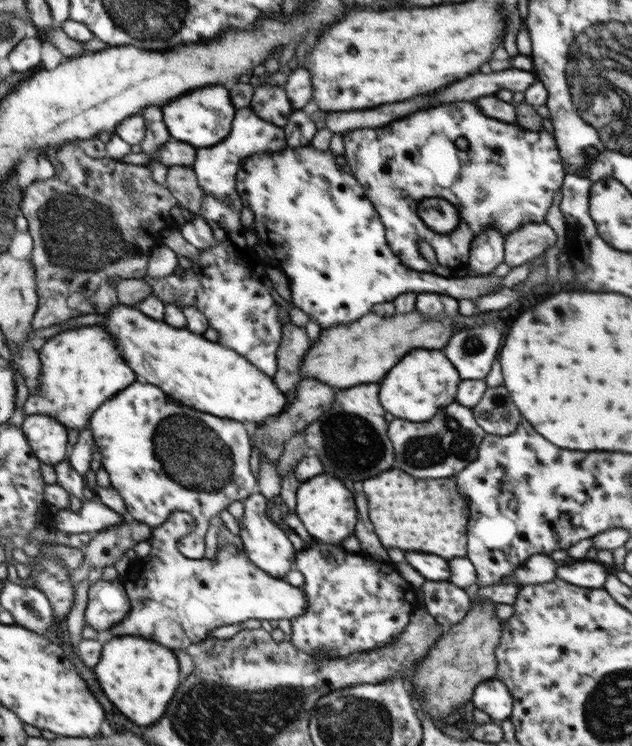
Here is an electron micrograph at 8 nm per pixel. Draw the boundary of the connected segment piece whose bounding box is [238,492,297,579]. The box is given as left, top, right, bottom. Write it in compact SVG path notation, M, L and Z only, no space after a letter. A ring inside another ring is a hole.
M259 492L248 495L243 500L244 515L238 520L240 525L240 538L244 549L242 554L260 570L264 570L266 574L274 576L274 578L285 579L286 574L290 570L296 569L296 551L286 533L271 520L269 516L270 501Z

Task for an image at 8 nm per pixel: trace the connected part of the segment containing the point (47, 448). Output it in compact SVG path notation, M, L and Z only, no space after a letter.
M46 414L27 415L21 429L40 460L52 466L68 459L68 428Z

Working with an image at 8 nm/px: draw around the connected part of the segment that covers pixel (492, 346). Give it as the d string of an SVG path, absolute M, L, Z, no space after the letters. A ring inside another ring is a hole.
M488 322L454 334L444 354L456 366L462 380L482 380L498 356L500 340L500 324Z

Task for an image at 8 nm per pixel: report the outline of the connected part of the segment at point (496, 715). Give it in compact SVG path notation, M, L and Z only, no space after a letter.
M498 678L476 685L471 700L476 709L486 712L495 722L510 718L514 706L510 690Z

